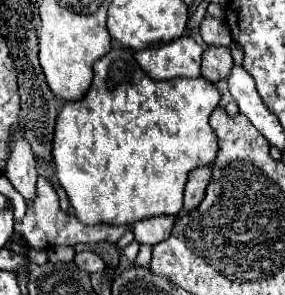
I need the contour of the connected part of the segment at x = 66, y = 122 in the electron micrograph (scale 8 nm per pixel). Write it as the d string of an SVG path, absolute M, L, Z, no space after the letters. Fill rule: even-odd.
M112 49L108 55L98 59L94 63L92 89L80 101L68 101L62 107L60 115L56 117L56 129L54 129L54 141L52 141L52 159L56 165L56 175L58 175L58 181L70 199L70 205L72 205L76 217L86 225L100 225L100 223L102 225L126 225L126 223L132 225L132 223L142 221L146 217L178 215L182 209L182 193L184 193L188 173L196 167L210 165L218 153L216 135L214 135L212 127L208 125L212 111L218 107L218 101L220 101L218 89L212 83L208 83L204 77L176 79L176 81L152 81L152 79L148 79L148 75L144 75L144 71L140 71L138 63L132 59L132 49Z

